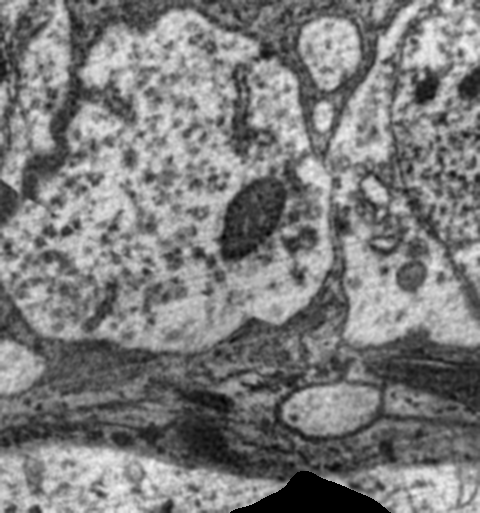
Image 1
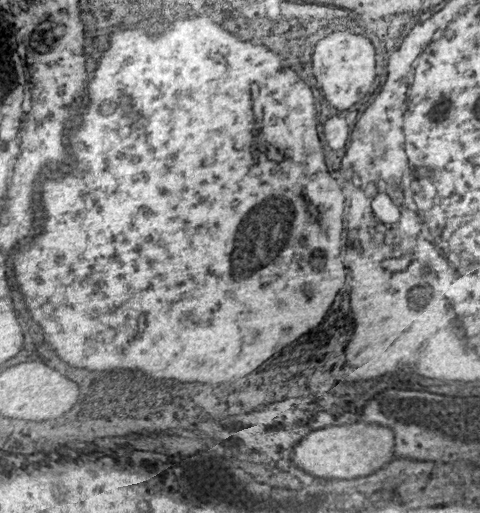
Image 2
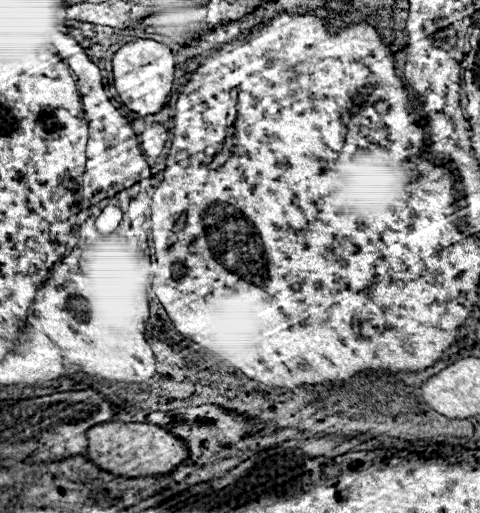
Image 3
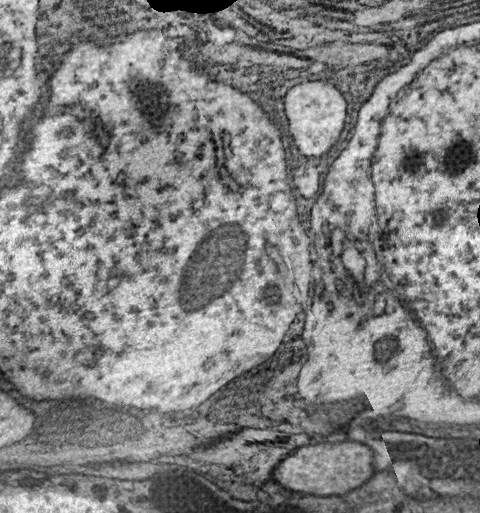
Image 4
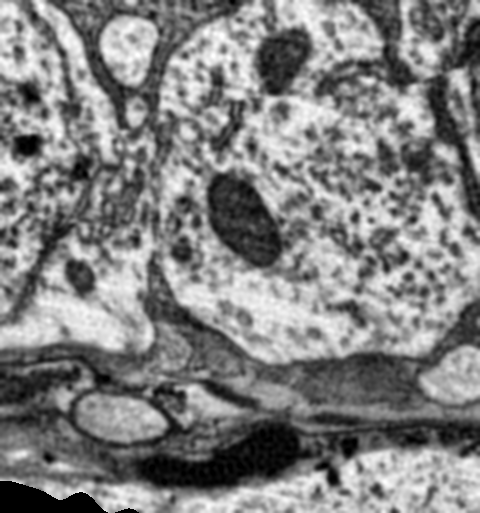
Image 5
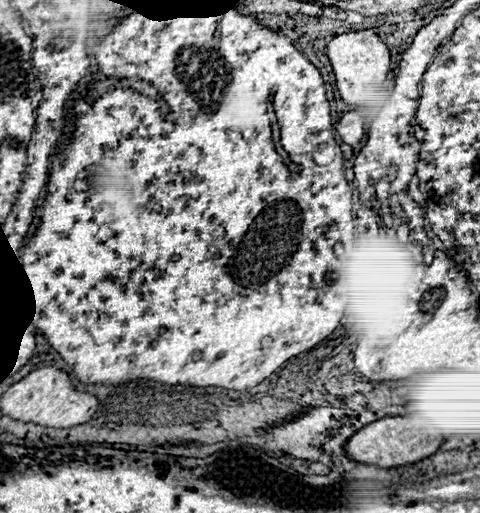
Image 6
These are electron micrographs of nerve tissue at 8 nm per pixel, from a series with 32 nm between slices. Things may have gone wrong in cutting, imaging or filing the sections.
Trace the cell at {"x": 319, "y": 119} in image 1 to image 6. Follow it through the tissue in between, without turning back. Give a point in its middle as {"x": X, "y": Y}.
{"x": 350, "y": 127}

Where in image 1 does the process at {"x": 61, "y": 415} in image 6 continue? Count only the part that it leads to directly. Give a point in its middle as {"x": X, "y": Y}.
{"x": 2, "y": 367}

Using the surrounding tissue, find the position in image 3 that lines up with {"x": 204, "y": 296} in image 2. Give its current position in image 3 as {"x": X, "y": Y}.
{"x": 293, "y": 299}

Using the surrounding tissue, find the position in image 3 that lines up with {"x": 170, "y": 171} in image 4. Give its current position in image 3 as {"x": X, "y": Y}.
{"x": 278, "y": 147}

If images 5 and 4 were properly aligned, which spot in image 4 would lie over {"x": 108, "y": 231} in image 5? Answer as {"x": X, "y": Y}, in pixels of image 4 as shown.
{"x": 358, "y": 303}

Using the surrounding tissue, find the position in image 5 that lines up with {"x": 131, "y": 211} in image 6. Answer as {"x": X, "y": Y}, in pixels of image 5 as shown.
{"x": 380, "y": 189}

